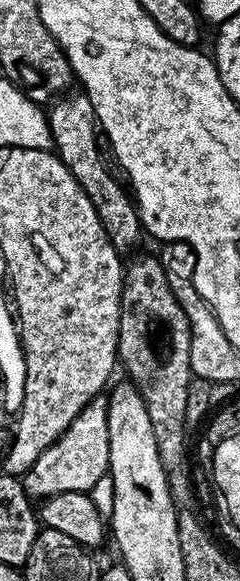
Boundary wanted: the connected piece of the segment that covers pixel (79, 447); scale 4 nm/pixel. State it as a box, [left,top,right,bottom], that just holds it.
[22,395,110,498]

